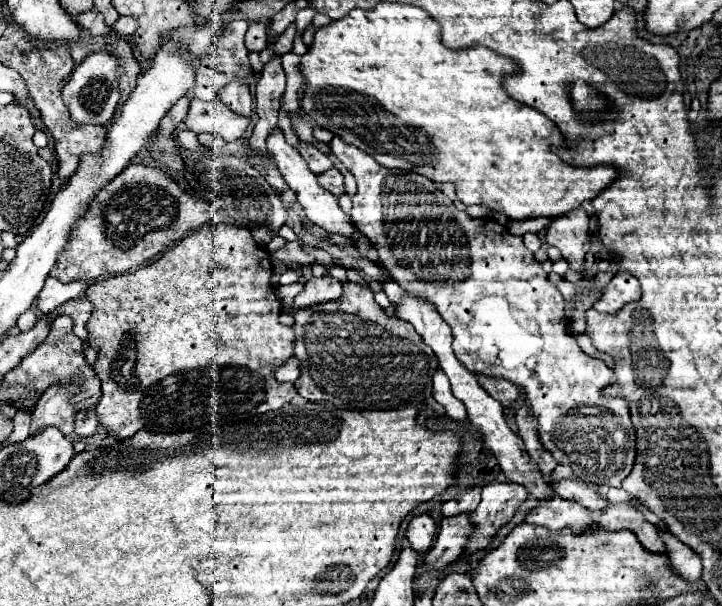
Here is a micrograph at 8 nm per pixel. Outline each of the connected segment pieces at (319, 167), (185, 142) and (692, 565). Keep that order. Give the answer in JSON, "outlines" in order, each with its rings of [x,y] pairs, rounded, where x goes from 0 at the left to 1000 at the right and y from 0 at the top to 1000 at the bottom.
{"outlines":[[[[417,234],[414,238],[414,251],[422,257],[422,267],[428,271],[428,277],[436,284],[436,287],[445,287],[445,284],[453,284],[458,281],[461,267],[456,257],[450,257],[447,251],[442,251],[439,244],[434,244],[431,238],[425,234]]],[[[265,215],[248,218],[248,221],[245,221],[245,238],[248,238],[251,244],[270,248],[270,251],[276,251],[276,254],[284,254],[284,251],[287,251],[287,244],[281,244],[281,241],[276,238],[276,231],[273,231],[273,221],[270,221],[270,218],[265,218]]],[[[913,875],[913,881],[924,891],[924,917],[935,944],[940,944],[940,950],[952,950],[952,957],[971,957],[971,921],[927,875]]]]}

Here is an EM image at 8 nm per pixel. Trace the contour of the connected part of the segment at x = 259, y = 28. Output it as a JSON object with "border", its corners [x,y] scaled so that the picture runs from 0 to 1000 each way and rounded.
{"border":[[[348,36],[339,56],[339,76],[345,86],[361,86],[370,79],[370,43],[364,36]]]}

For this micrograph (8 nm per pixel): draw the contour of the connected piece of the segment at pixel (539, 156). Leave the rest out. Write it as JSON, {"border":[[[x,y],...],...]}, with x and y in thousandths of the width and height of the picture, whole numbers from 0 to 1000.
{"border":[[[530,3],[522,7],[519,17],[508,20],[503,13],[486,17],[481,26],[442,46],[436,53],[436,66],[434,76],[425,83],[425,89],[420,92],[420,106],[417,106],[417,119],[425,132],[422,139],[422,152],[417,158],[417,182],[431,195],[434,205],[442,205],[453,215],[458,215],[461,221],[472,224],[481,238],[494,241],[503,251],[511,251],[525,271],[530,271],[533,277],[561,277],[561,281],[572,281],[578,287],[591,290],[594,297],[611,304],[611,300],[627,300],[630,304],[630,317],[633,327],[644,337],[644,340],[672,340],[680,347],[688,347],[694,353],[699,353],[708,363],[730,363],[730,360],[774,360],[774,356],[785,356],[788,350],[799,347],[810,330],[821,330],[835,310],[841,310],[852,294],[855,294],[855,277],[849,274],[830,274],[830,277],[796,277],[783,271],[771,254],[766,254],[763,241],[783,241],[780,234],[780,221],[774,218],[774,211],[758,198],[758,191],[752,191],[749,185],[741,185],[738,178],[730,178],[727,172],[711,165],[708,158],[702,158],[699,145],[697,145],[697,132],[699,125],[711,125],[719,119],[716,106],[702,96],[702,92],[691,92],[677,79],[669,76],[652,76],[652,79],[641,79],[641,83],[625,83],[619,76],[614,76],[611,69],[611,50],[608,40],[583,13],[566,10],[566,7],[544,7],[544,3]]]}

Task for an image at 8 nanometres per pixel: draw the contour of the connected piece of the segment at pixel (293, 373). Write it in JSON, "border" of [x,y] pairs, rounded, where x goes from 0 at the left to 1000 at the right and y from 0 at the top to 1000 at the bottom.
{"border":[[[403,587],[395,594],[395,601],[389,601],[384,611],[381,611],[381,627],[386,630],[409,630],[417,617],[417,604],[414,604],[414,594],[411,587]]]}

